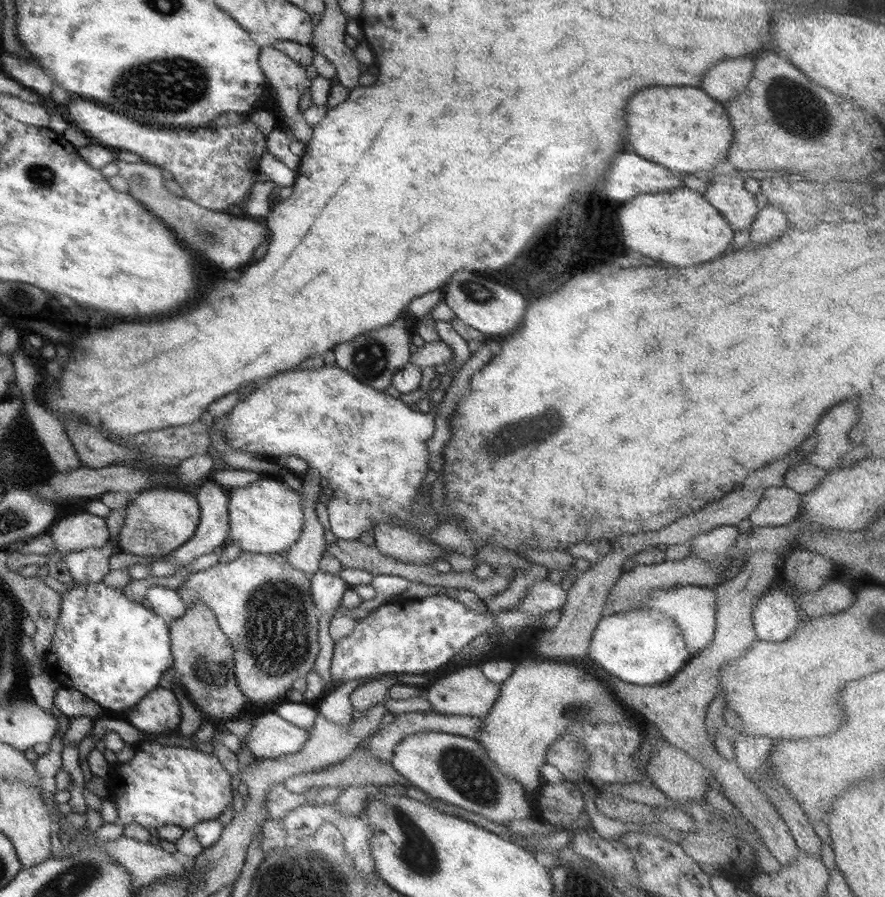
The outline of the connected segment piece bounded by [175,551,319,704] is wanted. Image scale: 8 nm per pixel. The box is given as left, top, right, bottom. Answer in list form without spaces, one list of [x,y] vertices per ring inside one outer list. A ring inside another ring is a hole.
[[[244,551],[233,561],[219,562],[207,570],[190,574],[186,582],[175,591],[186,609],[201,600],[214,613],[218,626],[234,649],[233,671],[237,685],[252,704],[268,704],[288,694],[295,680],[314,670],[319,651],[319,615],[313,603],[311,580],[278,553],[256,554]]]

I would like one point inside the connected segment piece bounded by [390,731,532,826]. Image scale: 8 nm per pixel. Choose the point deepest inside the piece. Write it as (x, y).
(451, 768)

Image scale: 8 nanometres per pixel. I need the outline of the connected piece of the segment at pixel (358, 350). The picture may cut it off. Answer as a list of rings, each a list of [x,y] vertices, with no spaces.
[[[402,312],[392,324],[360,334],[350,342],[338,344],[333,348],[337,367],[354,375],[354,378],[366,383],[366,386],[372,386],[374,390],[391,391],[391,378],[410,363],[410,343],[417,333],[418,322],[417,318]]]

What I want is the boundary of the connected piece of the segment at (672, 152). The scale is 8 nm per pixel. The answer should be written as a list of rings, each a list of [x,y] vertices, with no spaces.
[[[656,86],[638,92],[630,104],[628,110],[628,146],[627,150],[638,156],[665,166],[678,177],[685,174],[714,169],[716,164],[725,162],[733,142],[733,126],[727,108],[723,103],[709,97],[698,87],[672,88],[672,86]]]

